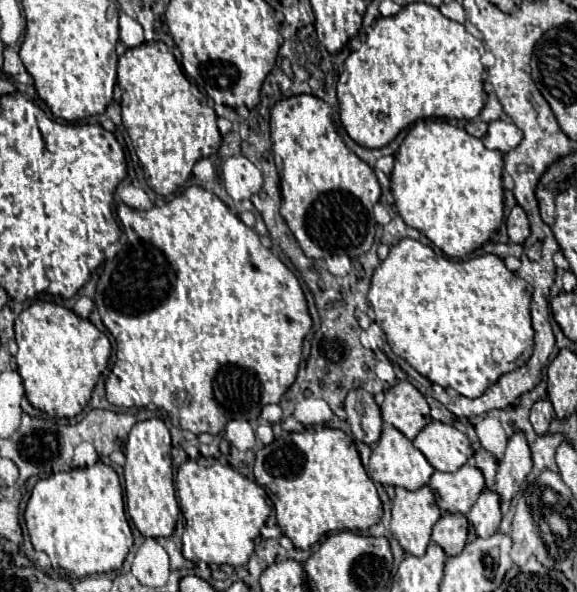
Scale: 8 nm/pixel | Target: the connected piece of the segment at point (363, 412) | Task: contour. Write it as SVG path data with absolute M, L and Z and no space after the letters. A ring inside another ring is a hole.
M353 389L347 395L343 409L347 413L347 423L351 427L353 437L365 445L375 445L381 437L383 421L373 395L365 389Z

